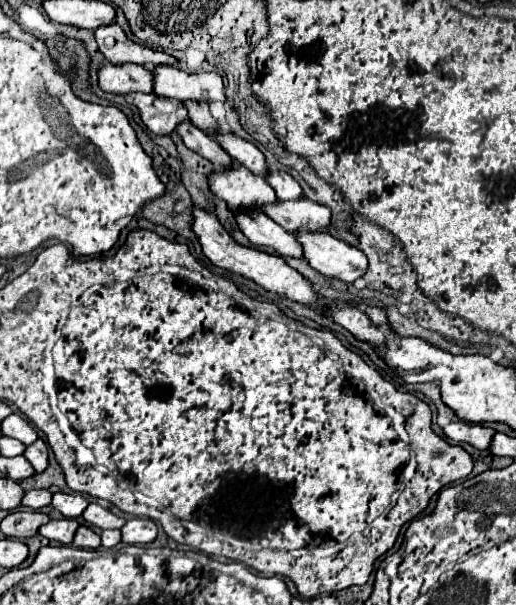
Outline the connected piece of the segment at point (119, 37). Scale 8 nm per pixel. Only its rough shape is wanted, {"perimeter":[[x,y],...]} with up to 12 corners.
{"perimeter":[[121,26],[95,30],[111,64],[175,66],[179,60],[127,38]]}

